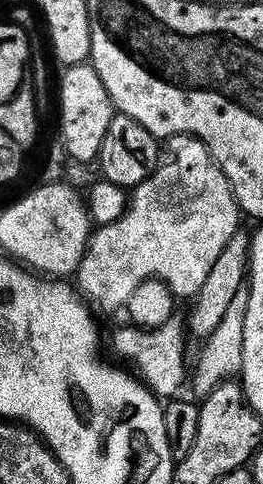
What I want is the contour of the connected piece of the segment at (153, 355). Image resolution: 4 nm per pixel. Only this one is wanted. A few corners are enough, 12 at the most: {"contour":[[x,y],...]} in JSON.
{"contour":[[183,318],[112,335],[112,351],[158,397],[185,386]]}

